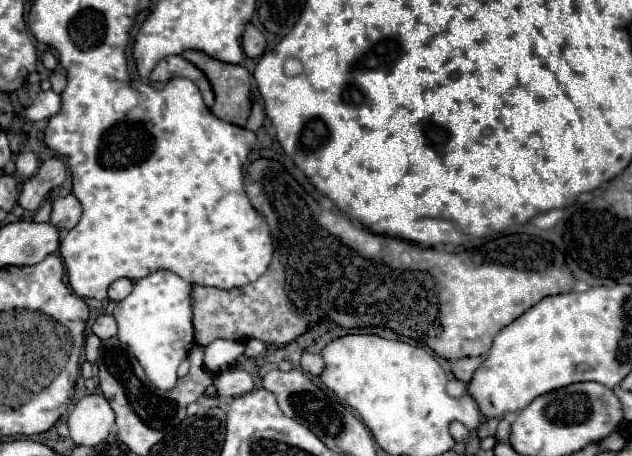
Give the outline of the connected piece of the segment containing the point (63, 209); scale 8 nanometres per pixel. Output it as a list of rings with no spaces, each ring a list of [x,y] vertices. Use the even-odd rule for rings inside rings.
[[[67,195],[67,197],[59,197],[53,201],[51,205],[51,223],[57,227],[57,229],[73,229],[81,217],[81,205],[79,201],[75,199],[75,195]]]

